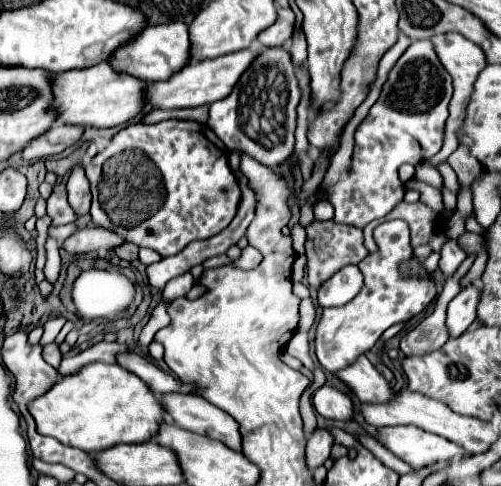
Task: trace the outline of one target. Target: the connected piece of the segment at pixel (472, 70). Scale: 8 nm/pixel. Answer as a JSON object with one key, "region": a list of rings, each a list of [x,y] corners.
{"region":[[[445,32],[445,34],[437,34],[431,38],[433,46],[435,46],[435,52],[441,60],[441,64],[447,68],[447,72],[451,74],[453,78],[453,98],[451,98],[451,104],[449,104],[449,118],[447,118],[447,124],[445,124],[445,142],[443,142],[443,148],[437,156],[431,158],[431,164],[437,166],[439,162],[447,160],[449,154],[459,146],[457,142],[457,132],[461,130],[463,126],[463,120],[465,120],[465,108],[469,104],[469,98],[473,94],[473,84],[481,72],[481,68],[485,68],[485,54],[481,52],[481,48],[477,44],[473,44],[471,40],[467,40],[465,36],[461,36],[459,32]]]}

